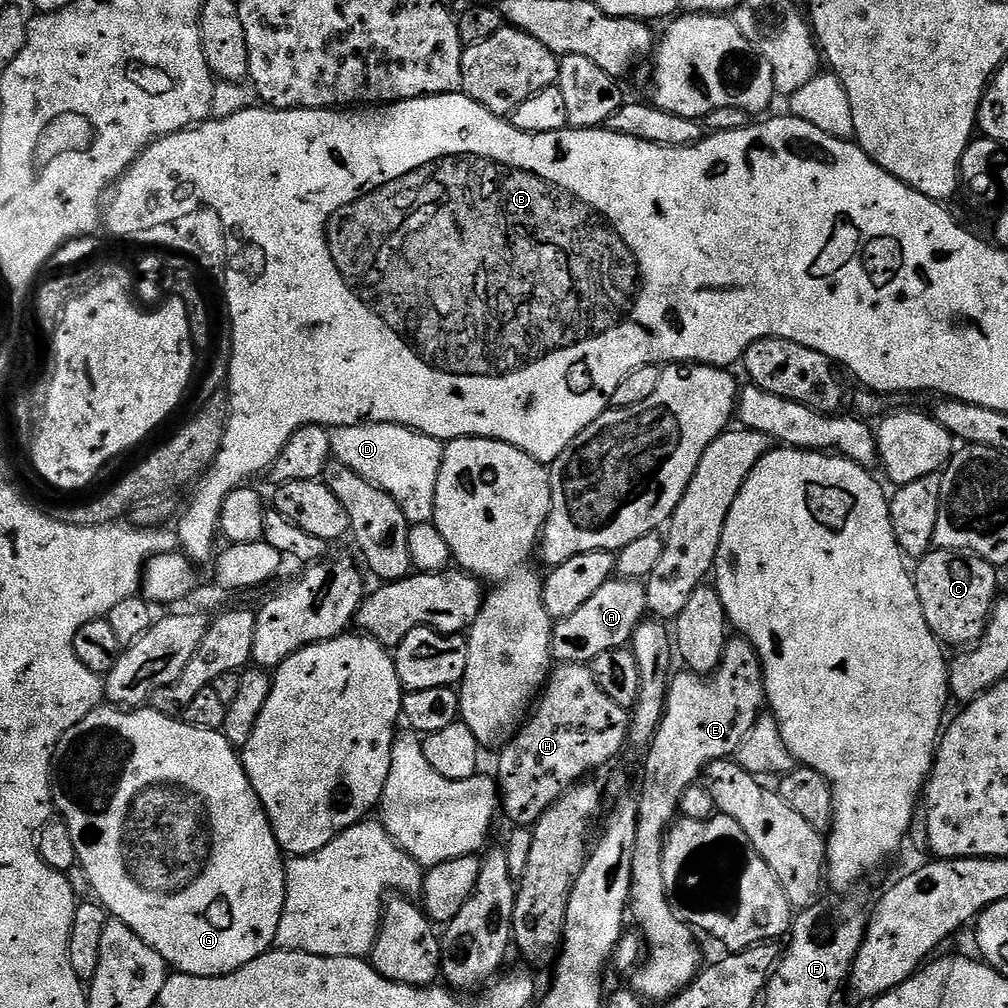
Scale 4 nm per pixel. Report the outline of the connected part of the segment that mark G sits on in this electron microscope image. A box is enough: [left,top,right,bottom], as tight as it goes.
[52,706,286,976]

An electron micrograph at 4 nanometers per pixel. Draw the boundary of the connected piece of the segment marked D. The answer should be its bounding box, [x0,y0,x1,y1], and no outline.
[330,424,444,525]

